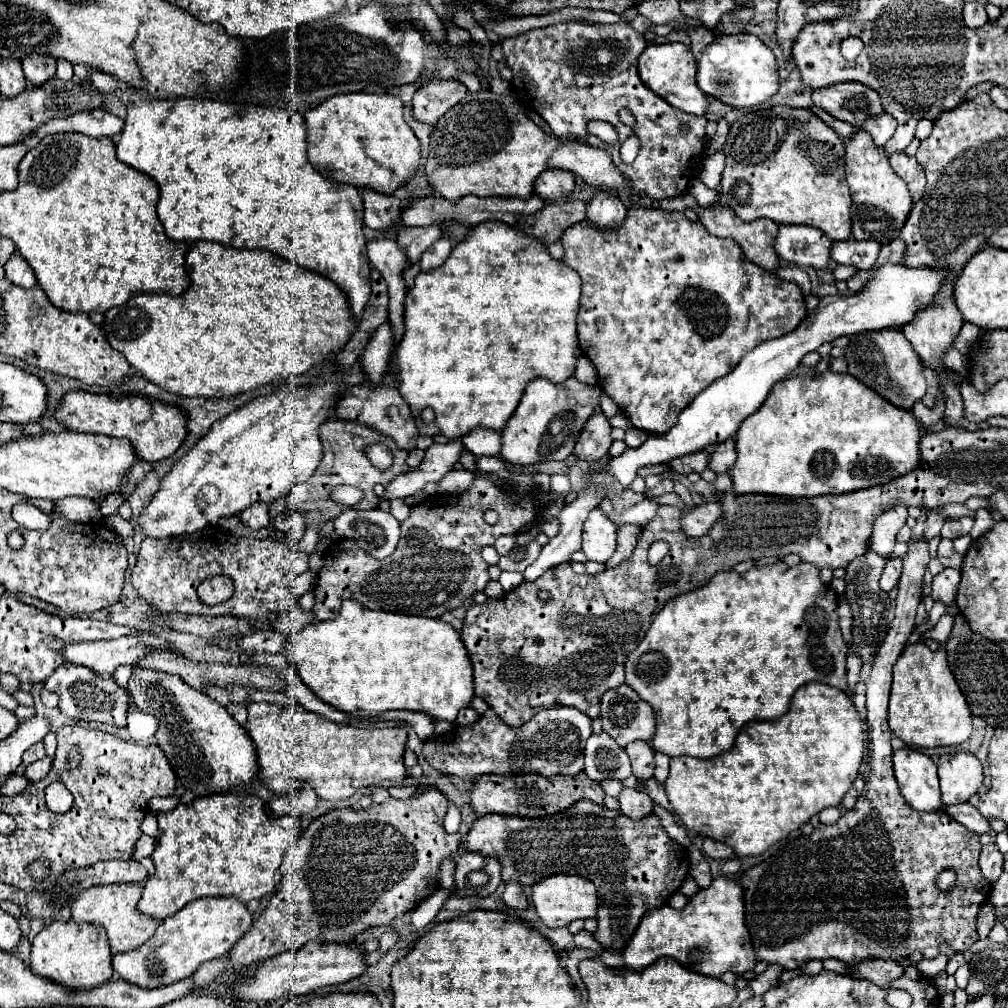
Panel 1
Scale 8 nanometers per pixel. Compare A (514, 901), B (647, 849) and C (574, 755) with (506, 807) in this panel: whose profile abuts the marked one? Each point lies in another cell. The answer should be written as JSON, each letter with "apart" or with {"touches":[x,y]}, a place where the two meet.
{"A":"apart","B":{"touches":[543,815]},"C":{"touches":[528,773]}}

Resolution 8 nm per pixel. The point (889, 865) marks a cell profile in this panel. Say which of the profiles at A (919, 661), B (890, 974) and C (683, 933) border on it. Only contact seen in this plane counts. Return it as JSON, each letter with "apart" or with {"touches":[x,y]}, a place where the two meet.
{"A":{"touches":[890,691]},"B":{"touches":[875,958]},"C":{"touches":[745,920]}}

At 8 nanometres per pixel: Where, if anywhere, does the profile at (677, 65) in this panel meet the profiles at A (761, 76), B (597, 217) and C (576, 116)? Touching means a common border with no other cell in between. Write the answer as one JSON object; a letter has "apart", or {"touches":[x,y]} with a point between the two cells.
{"A":{"touches":[697,83]},"B":"apart","C":{"touches":[657,94]}}

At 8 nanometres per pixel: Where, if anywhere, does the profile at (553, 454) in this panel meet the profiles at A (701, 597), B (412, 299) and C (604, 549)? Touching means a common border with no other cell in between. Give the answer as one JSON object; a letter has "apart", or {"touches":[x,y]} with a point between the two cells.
{"A":"apart","B":{"touches":[525,389]},"C":"apart"}

